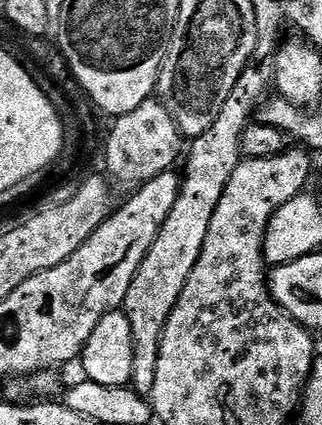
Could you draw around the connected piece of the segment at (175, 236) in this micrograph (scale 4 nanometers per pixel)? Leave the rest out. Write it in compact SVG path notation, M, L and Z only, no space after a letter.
M253 61L249 63L246 69L242 69L242 73L238 77L238 82L234 84L234 89L230 89L230 97L226 97L226 105L222 105L222 113L218 113L218 121L214 121L214 125L210 129L206 129L206 133L204 135L200 135L197 139L191 140L189 147L192 148L190 148L189 151L187 148L186 159L188 155L188 164L185 165L184 171L182 170L178 201L174 201L174 209L170 209L170 217L166 217L166 221L162 225L162 229L154 241L154 245L146 253L146 257L142 261L142 265L138 265L138 273L134 277L134 281L130 281L130 289L126 293L122 308L124 314L127 315L128 320L130 321L130 333L132 334L132 344L134 344L134 369L132 370L132 381L130 386L138 395L143 395L145 397L151 396L152 390L154 389L154 373L158 373L160 342L162 341L162 333L166 329L166 321L170 321L170 313L174 309L174 305L178 305L178 297L182 297L182 289L186 289L186 281L190 281L190 273L194 273L194 265L198 265L198 257L202 257L202 245L206 245L206 232L210 230L210 217L214 217L214 209L218 209L218 201L222 201L222 193L226 189L226 181L230 181L230 177L234 173L234 169L238 164L240 164L242 158L240 153L240 135L253 118L254 112L259 108L260 104L264 102L266 96L269 94L270 88L273 86L273 83L274 67L271 62L259 63L259 61Z

